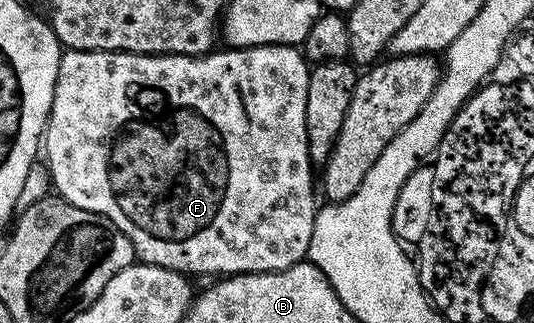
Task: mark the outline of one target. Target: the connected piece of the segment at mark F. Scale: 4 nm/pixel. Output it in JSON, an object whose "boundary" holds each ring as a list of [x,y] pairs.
{"boundary":[[[267,45],[266,47],[239,47],[236,49],[214,50],[207,55],[132,55],[126,51],[70,51],[66,50],[59,61],[59,73],[55,81],[53,104],[49,110],[49,121],[43,132],[43,159],[49,169],[51,187],[60,198],[79,209],[87,209],[96,215],[107,217],[131,241],[133,254],[140,262],[150,263],[156,267],[166,267],[172,271],[180,271],[193,275],[213,275],[209,277],[228,277],[230,275],[246,275],[247,273],[267,273],[282,271],[291,265],[302,262],[308,256],[311,245],[311,233],[315,225],[315,217],[319,210],[319,202],[313,196],[313,171],[315,165],[309,156],[307,145],[307,81],[310,64],[297,47],[283,45]]]}

